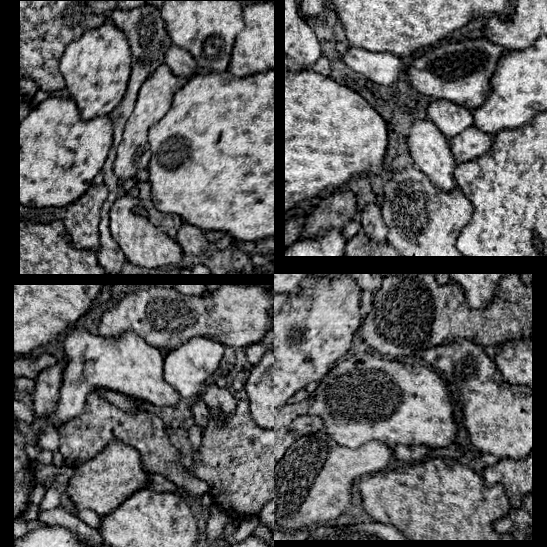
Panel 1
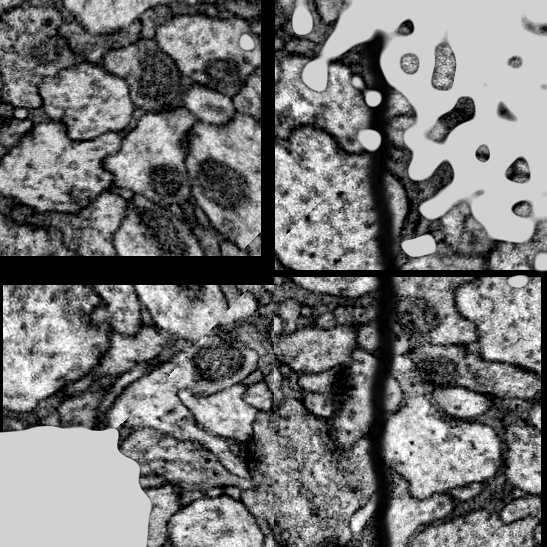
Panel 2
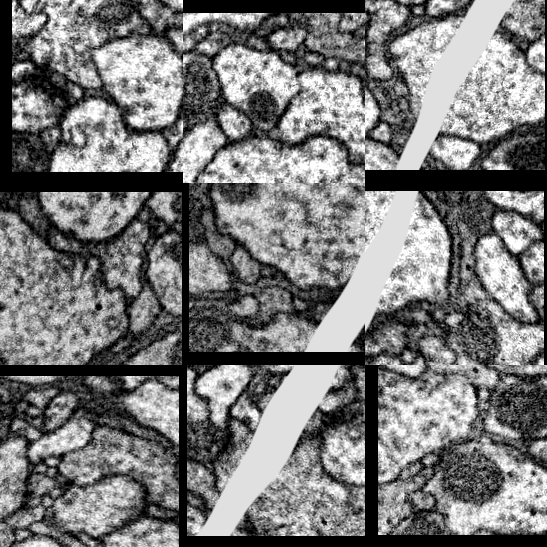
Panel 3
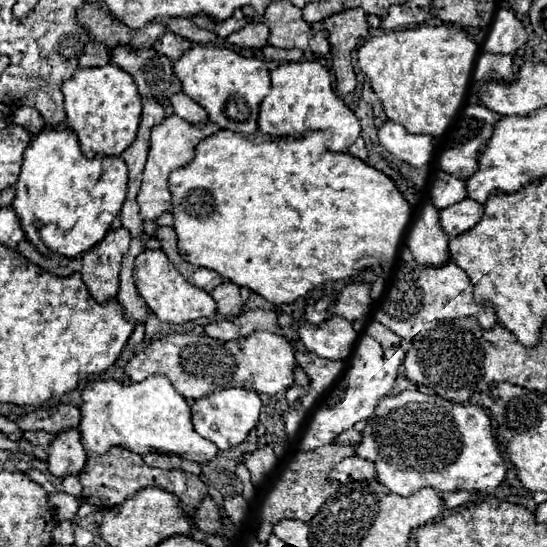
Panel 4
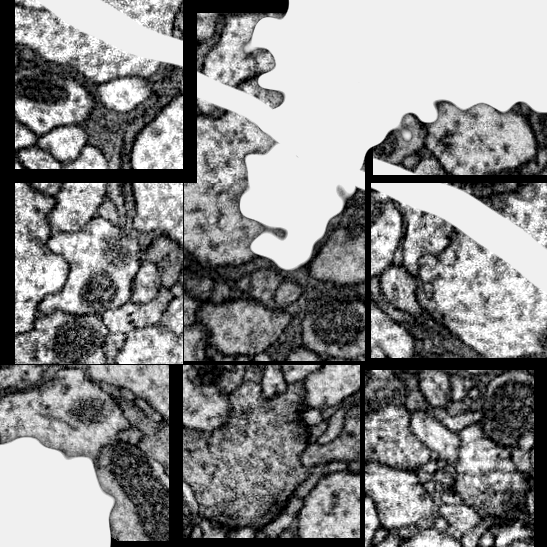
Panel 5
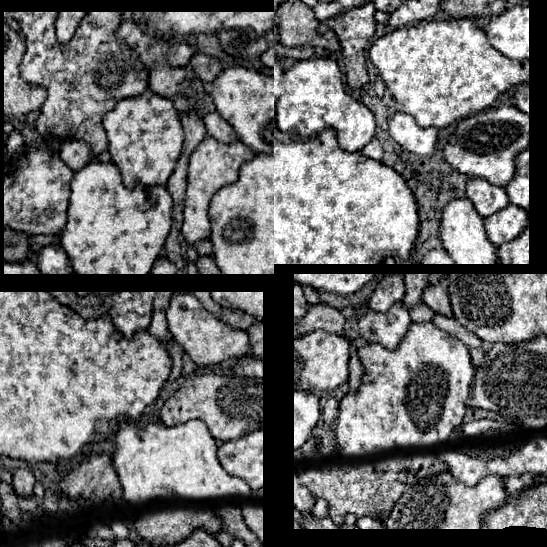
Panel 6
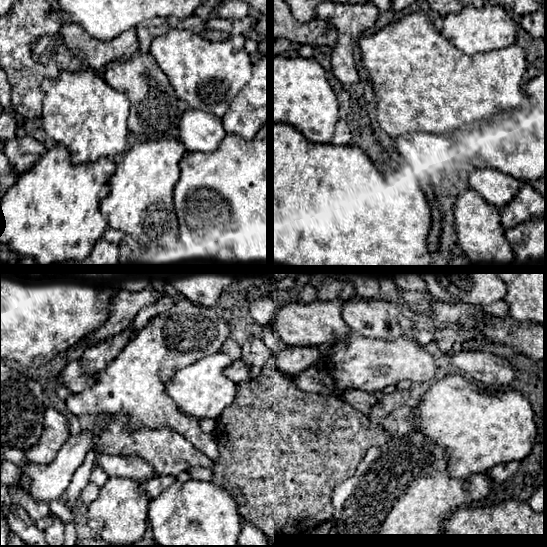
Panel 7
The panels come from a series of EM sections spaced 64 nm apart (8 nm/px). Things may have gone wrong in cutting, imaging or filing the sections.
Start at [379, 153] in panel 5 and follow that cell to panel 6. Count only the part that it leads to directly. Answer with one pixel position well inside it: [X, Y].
[211, 166]

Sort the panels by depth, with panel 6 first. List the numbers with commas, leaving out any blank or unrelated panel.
6, 4, 1, 3, 5, 2, 7

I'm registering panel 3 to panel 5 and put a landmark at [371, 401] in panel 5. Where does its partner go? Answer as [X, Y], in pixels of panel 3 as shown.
[132, 421]

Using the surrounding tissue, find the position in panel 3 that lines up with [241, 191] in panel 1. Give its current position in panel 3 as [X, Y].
[291, 234]

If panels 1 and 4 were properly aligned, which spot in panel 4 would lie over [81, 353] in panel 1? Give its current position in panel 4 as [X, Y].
[104, 406]

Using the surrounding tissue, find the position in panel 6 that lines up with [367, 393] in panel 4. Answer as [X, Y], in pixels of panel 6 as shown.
[445, 423]

